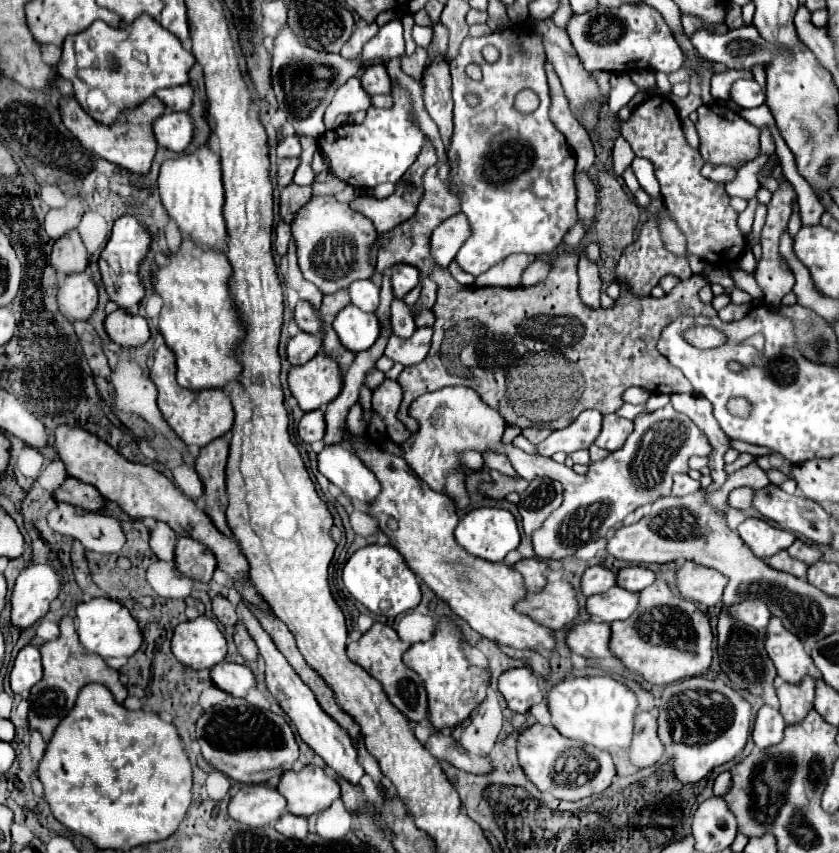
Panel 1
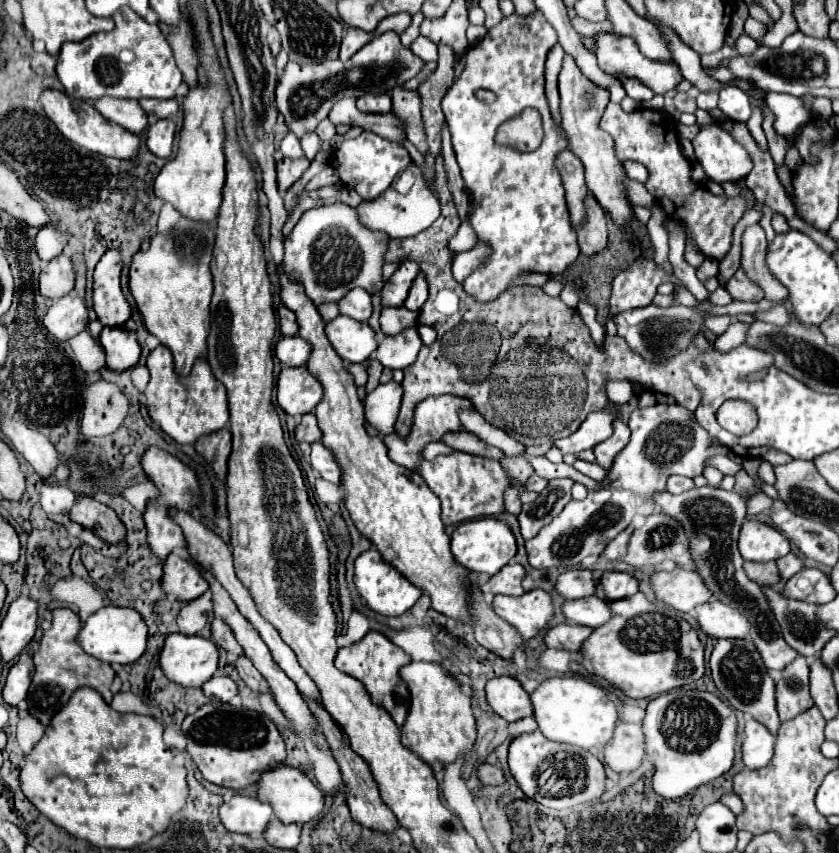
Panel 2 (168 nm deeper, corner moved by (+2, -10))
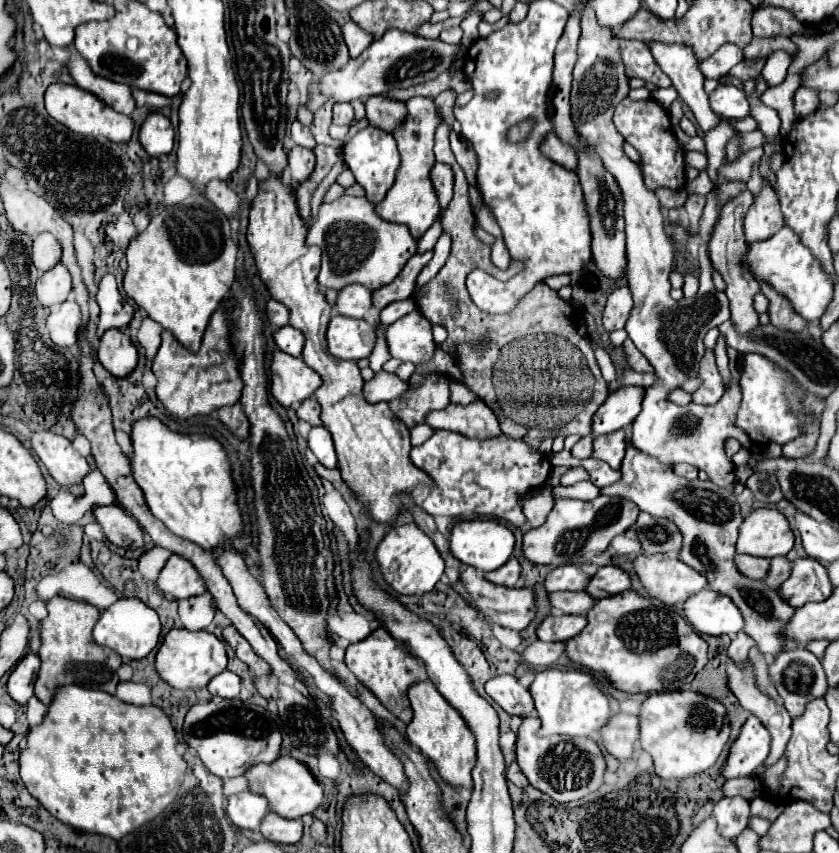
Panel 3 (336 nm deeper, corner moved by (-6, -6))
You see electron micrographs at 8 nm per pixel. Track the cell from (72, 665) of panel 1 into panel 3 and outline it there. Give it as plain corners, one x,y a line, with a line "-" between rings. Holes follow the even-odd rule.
52,598
48,604
48,616
42,620
42,646
40,646
40,672
36,678
36,698
50,706
56,692
62,686
74,684
76,682
76,666
104,666
108,668
108,674
104,672
104,678
108,678
108,692
114,694
118,686
118,674
116,670
120,668
120,656
112,650
102,650
102,646
96,646
92,638
92,628
100,618
100,612
94,606
88,606
86,602
76,602
76,600
66,600
66,598

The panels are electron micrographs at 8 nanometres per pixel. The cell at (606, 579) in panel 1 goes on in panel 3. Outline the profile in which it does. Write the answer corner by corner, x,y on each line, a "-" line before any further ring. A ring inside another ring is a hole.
566,564
560,568
554,568
546,578
546,590
548,592
560,592
560,590
586,590
590,582
590,576
580,568
580,564

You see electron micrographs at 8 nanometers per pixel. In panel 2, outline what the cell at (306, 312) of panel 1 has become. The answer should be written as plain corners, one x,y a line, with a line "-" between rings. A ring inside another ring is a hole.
286,306
278,308
278,328
282,336
296,336
298,334
298,324
296,324
296,316
292,310
288,310

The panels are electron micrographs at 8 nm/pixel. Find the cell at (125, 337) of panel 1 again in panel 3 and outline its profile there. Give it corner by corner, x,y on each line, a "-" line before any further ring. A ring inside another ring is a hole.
108,330
98,346
100,364
116,378
128,376
138,364
138,350
124,330

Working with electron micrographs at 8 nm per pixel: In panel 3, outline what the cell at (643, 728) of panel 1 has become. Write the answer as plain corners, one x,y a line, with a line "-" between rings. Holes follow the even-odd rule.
614,714
602,732
604,748
618,760
626,760
634,754
634,744
640,738
640,720
630,714

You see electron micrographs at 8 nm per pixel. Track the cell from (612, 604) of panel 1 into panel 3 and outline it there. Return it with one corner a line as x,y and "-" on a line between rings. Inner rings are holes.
552,592
550,602
558,612
586,616
588,610
596,604
596,598
592,598
586,592
576,592
576,594
572,594
572,592

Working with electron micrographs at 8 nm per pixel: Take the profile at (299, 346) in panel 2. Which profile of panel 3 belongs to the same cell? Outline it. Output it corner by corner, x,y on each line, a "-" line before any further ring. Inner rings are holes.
284,326
284,328
280,328
280,330
274,334
274,342
276,342
276,346
278,346
282,352
286,352
286,354
290,354
290,356
294,356
294,358
300,358
300,356
302,356
304,334
302,334
300,330
296,330
296,328
292,328
292,326

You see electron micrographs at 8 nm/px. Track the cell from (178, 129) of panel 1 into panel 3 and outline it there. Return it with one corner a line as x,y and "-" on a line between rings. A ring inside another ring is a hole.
160,112
150,114
142,124
138,138
150,156
170,154
174,148
174,128
170,118

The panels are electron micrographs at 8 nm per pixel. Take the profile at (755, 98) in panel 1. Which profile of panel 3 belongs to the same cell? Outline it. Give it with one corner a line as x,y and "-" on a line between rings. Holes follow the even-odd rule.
720,84
710,94
710,106
720,118
746,118
750,114
744,90
730,84

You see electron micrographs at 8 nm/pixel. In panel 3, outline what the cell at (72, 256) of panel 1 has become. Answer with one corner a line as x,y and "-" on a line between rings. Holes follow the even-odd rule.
56,264
36,280
36,296
42,306
62,304
72,290
72,276
68,268

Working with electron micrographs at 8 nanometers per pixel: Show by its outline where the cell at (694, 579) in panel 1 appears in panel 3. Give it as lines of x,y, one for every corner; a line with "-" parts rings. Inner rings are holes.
666,554
638,556
634,560
646,592
664,604
682,604
696,592
708,588
708,582
694,568

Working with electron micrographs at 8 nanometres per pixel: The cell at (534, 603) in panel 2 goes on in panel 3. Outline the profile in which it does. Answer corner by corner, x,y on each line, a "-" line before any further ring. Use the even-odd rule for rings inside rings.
466,568
460,576
462,586
466,588
466,592
472,596
472,600
476,602
478,610
484,614
484,618
492,620
494,624
512,628
516,632
522,632
524,628
530,626
530,622
536,616
536,594
530,588
506,588
506,586
496,586
492,582
488,582
484,576
480,576
474,568

